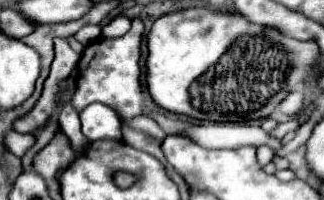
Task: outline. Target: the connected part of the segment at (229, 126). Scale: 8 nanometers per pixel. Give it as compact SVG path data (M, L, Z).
M211 123L211 125L199 125L187 129L183 135L195 139L197 143L203 143L203 147L241 147L241 145L271 145L275 151L281 147L281 141L273 139L269 133L265 133L261 127L245 125L245 123Z

